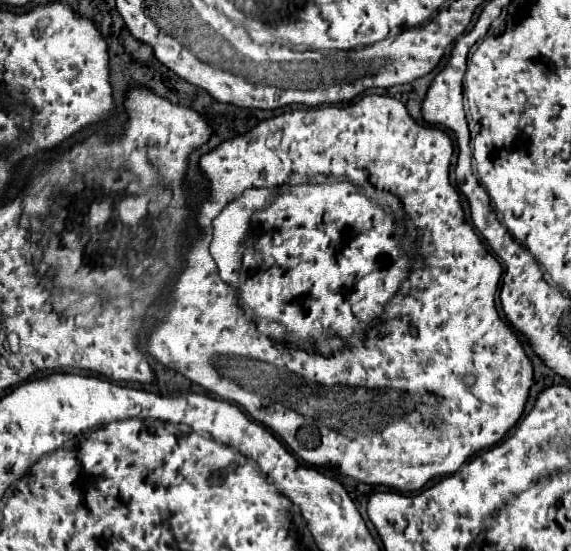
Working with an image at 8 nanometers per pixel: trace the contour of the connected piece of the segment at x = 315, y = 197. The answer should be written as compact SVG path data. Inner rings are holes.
M367 94L367 96L363 96L359 102L349 104L349 106L317 106L317 108L309 108L309 110L291 110L291 112L285 112L285 114L279 114L279 116L275 116L275 118L269 118L269 120L259 122L255 128L251 128L251 130L245 132L245 134L239 134L239 136L235 136L235 138L229 138L229 140L221 142L215 150L211 150L209 154L203 154L203 156L199 158L199 170L201 170L203 180L205 180L205 198L201 200L201 204L199 204L199 208L197 208L197 212L195 212L195 222L197 222L197 226L199 226L199 236L197 236L197 238L191 242L191 246L189 246L189 252L187 252L187 266L185 266L185 270L179 274L177 282L171 286L169 296L163 300L163 304L161 304L161 306L157 308L157 312L153 314L155 324L153 324L153 330L151 330L149 338L147 338L145 350L147 350L155 360L159 360L161 364L165 364L167 368L173 368L173 370L181 372L185 378L197 382L197 384L203 386L205 390L209 390L209 392L213 392L213 394L217 394L217 396L221 396L221 398L225 398L225 400L231 400L231 402L235 402L237 406L243 406L243 408L249 412L249 416L251 416L253 420L263 422L263 426L269 426L269 428L271 428L271 430L273 430L273 432L275 432L275 434L277 434L277 436L279 436L279 438L281 438L281 440L283 440L283 442L285 442L285 444L287 444L287 446L289 446L289 448L291 448L291 450L293 450L303 462L307 462L307 464L313 464L313 466L325 466L325 464L331 464L331 466L337 466L337 470L339 470L341 474L345 474L345 476L349 476L349 478L355 478L355 480L359 480L359 482L363 482L363 484L373 484L373 486L377 486L377 484L387 486L387 484L389 484L389 488L395 488L395 490L399 490L399 492L417 492L417 490L421 490L429 480L435 480L435 478L439 478L441 474L453 474L453 472L457 472L457 470L459 470L459 468L461 468L461 466L463 466L463 464L465 464L475 452L479 452L479 450L483 450L483 448L491 448L491 446L495 446L495 444L497 444L497 442L499 442L499 440L501 440L501 438L503 438L503 436L515 426L515 422L517 422L519 416L523 414L523 408L525 408L525 402L527 402L527 396L529 396L529 388L531 388L531 384L533 384L533 366L531 366L531 360L527 358L527 352L525 352L525 348L523 348L523 342L521 342L519 336L511 330L511 326L507 325L506 321L500 317L497 308L495 308L495 292L497 292L499 278L501 278L501 272L503 272L503 270L501 270L501 264L495 260L495 256L487 252L487 248L483 246L483 242L479 240L479 236L475 234L475 230L471 228L471 224L463 222L463 220L465 220L465 214L463 214L463 206L461 206L459 192L457 192L457 190L451 186L451 182L449 182L449 166L451 166L451 158L453 158L453 142L451 142L451 138L447 136L447 132L443 132L443 130L439 130L439 128L419 126L419 124L409 116L405 104L401 104L401 102L395 100L395 98L379 96L379 94ZM289 174L291 174L289 185L297 186L289 186L287 190L285 190L285 188L277 188L279 182L283 182L283 184L287 182L287 176L289 176ZM350 175L356 175L356 180L352 180L354 182L351 182ZM316 176L324 176L326 177L326 181L314 181L312 184L309 184L311 178ZM368 183L377 186L377 188L383 188L383 190L386 190L387 192L375 189ZM261 186L277 188L277 190L275 190L277 194L273 196L273 202L271 202L265 210L257 210L257 212L253 214L255 224L259 224L259 228L255 228L255 232L251 232L251 236L247 236L247 240L243 242L243 248L245 248L245 250L243 250L243 260L241 260L243 268L241 268L241 272L239 272L239 289L237 289L236 292L234 287L227 286L227 284L219 278L219 274L217 274L217 266L215 266L215 262L213 262L213 258L209 251L209 245L213 236L213 220L223 212L223 208L225 208L233 198L241 196L239 194L241 194L243 190L247 190L247 188L261 188ZM411 221L417 221L417 223L413 223L415 224L413 225L411 224ZM414 232L416 232L416 240L419 240L419 234L421 234L421 240L423 240L423 242L421 242L421 250L419 250L419 254L423 254L423 270L417 270L415 274L411 274L413 268L415 268L415 262L417 262L417 256L415 256L415 248L417 248L417 244L414 244ZM261 320L277 322L279 326L284 326L284 342L281 340L273 344L267 336L261 336L261 334L257 332L257 325L260 324ZM291 332L292 334L295 333L295 338L297 338L297 340L308 342L311 346L315 346L315 342L317 346L317 342L319 342L321 338L329 336L329 332L331 332L331 334L339 334L341 338L351 338L351 336L361 337L358 337L359 342L353 342L353 348L343 348L343 354L337 354L337 352L335 352L335 354L329 356L329 358L319 358L317 354L300 350L295 342L291 342L288 339L291 336ZM465 374L473 374L473 376L477 378L477 382L473 384L473 388L465 388L465 386L463 386L461 380L463 380Z

